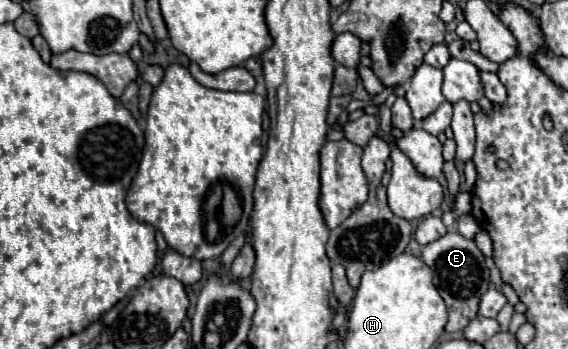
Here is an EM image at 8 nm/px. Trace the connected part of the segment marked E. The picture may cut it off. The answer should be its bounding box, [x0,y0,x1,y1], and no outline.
[422,232,490,332]

